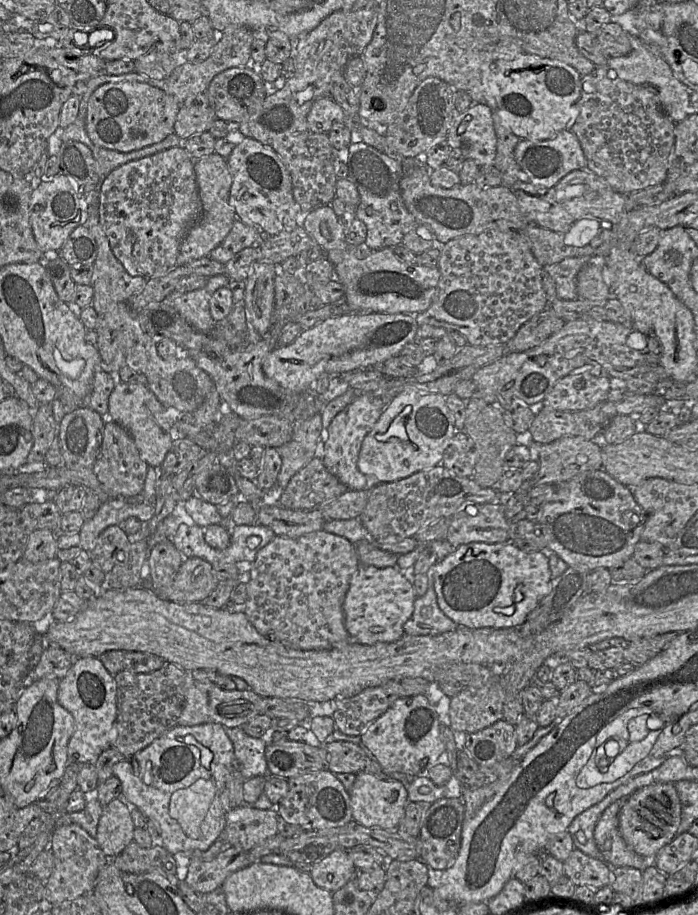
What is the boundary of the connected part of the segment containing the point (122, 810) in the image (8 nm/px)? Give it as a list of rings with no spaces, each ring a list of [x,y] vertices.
[[[116,798],[103,808],[95,839],[104,855],[114,858],[133,842],[134,829],[131,806]]]

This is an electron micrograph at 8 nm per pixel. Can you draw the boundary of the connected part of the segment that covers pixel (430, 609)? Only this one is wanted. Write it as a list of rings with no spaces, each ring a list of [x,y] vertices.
[[[427,573],[427,575],[429,577],[428,590],[422,597],[416,598],[413,613],[403,626],[405,635],[438,635],[450,632],[457,627],[456,623],[449,619],[439,608],[433,587],[433,577],[431,573]]]

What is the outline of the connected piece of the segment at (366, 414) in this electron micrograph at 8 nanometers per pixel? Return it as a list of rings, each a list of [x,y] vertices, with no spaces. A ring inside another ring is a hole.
[[[359,394],[345,409],[331,421],[323,443],[320,441],[320,457],[326,469],[336,476],[348,490],[366,490],[380,482],[374,477],[366,477],[358,469],[357,463],[366,435],[373,429],[383,410],[371,402],[368,394]]]

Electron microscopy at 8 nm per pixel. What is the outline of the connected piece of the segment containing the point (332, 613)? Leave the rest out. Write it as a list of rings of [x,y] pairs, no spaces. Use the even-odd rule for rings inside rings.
[[[323,529],[297,538],[275,537],[257,552],[247,572],[245,614],[263,636],[300,650],[329,649],[350,640],[344,624],[343,600],[352,575],[360,566],[355,544]]]

